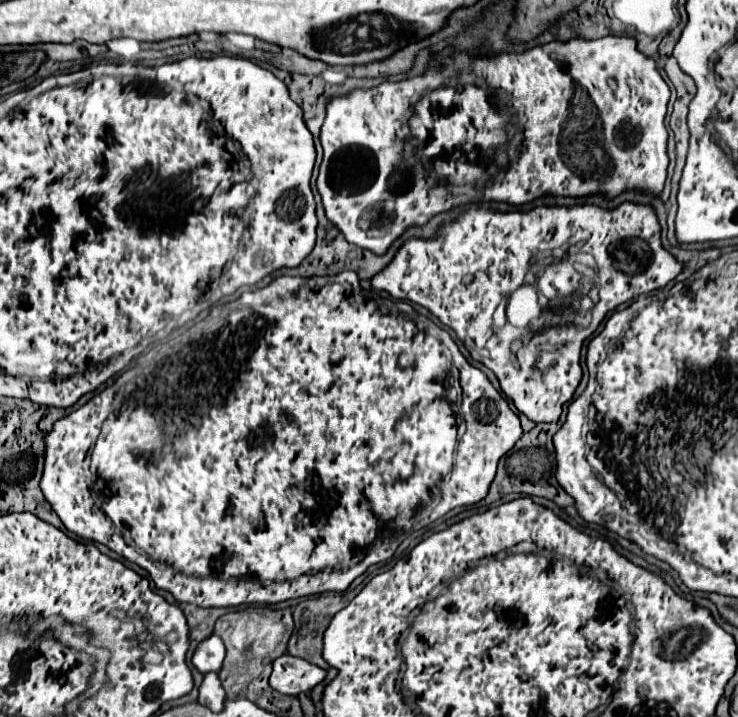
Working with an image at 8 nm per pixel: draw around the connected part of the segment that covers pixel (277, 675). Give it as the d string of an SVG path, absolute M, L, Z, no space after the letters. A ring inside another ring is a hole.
M284 654L274 660L270 686L282 694L298 696L300 692L312 690L318 682L324 680L324 676L326 676L326 670L322 670L302 658Z

